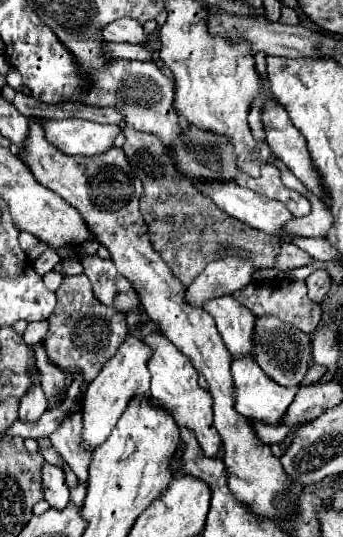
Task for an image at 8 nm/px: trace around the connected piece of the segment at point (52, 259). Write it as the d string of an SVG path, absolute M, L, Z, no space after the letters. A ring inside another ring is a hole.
M49 248L49 252L45 252L39 260L35 260L33 268L35 268L35 272L37 272L39 276L43 276L43 274L47 274L49 270L53 270L55 264L59 264L59 262L61 262L61 260L59 260L59 256L55 254L55 250Z

